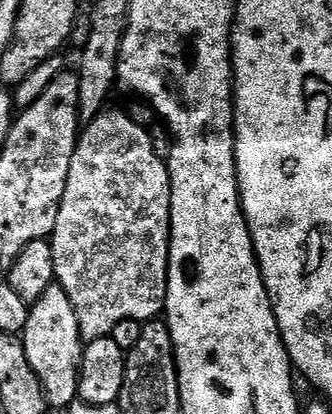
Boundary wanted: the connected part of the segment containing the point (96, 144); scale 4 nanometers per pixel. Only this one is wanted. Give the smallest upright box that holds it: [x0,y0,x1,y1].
[50,107,172,342]

